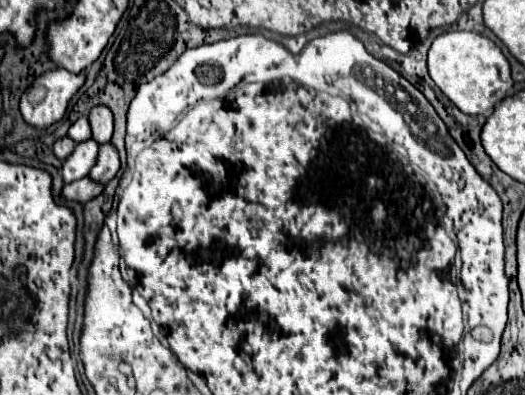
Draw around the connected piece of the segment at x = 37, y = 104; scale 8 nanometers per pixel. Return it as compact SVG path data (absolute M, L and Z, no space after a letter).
M53 69L33 81L21 97L21 113L27 125L47 129L61 121L71 97L85 83L85 73L73 75L65 69Z

